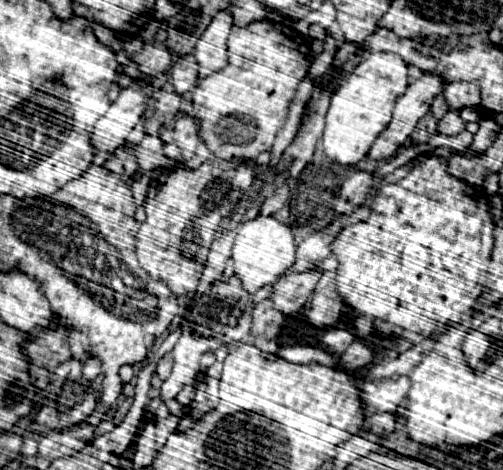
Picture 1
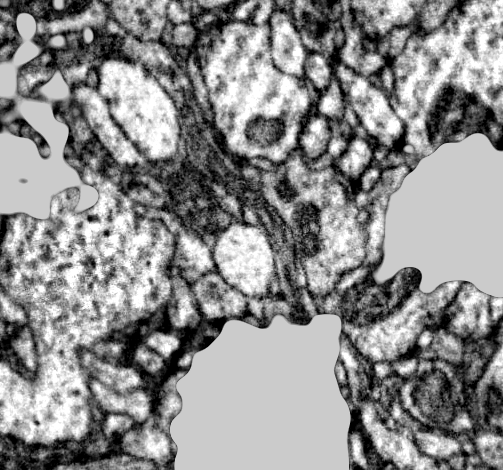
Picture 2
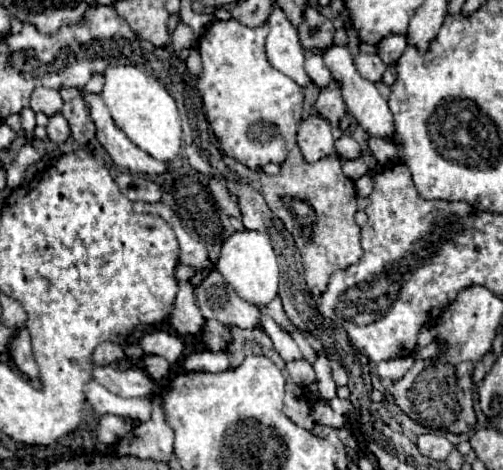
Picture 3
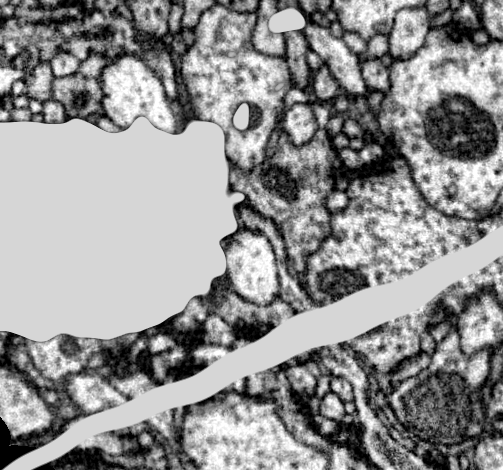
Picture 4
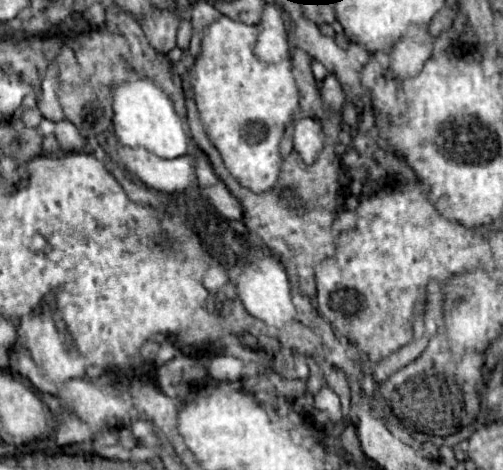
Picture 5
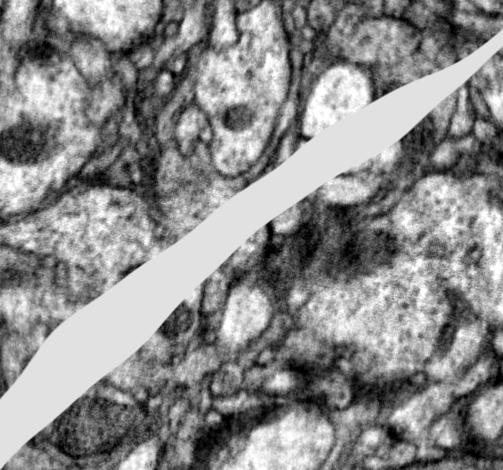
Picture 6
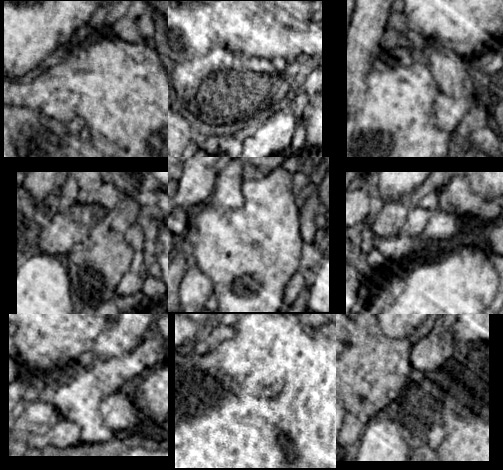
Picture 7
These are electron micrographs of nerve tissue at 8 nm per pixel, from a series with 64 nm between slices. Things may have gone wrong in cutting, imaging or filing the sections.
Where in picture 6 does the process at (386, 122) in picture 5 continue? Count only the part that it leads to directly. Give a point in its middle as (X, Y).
(109, 139)

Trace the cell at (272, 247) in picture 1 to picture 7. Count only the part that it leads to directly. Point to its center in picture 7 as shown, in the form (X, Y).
(382, 451)

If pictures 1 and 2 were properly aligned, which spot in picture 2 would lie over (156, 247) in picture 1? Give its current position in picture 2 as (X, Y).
(346, 247)

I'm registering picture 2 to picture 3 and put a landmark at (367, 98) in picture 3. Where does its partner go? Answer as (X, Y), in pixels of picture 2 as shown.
(367, 98)

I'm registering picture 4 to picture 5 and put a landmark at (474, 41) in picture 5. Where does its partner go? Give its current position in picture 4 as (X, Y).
(467, 28)

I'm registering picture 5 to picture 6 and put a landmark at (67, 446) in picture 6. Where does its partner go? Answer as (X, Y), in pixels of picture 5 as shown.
(451, 427)

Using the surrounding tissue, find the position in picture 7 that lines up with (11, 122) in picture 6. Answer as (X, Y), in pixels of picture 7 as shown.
(362, 123)

